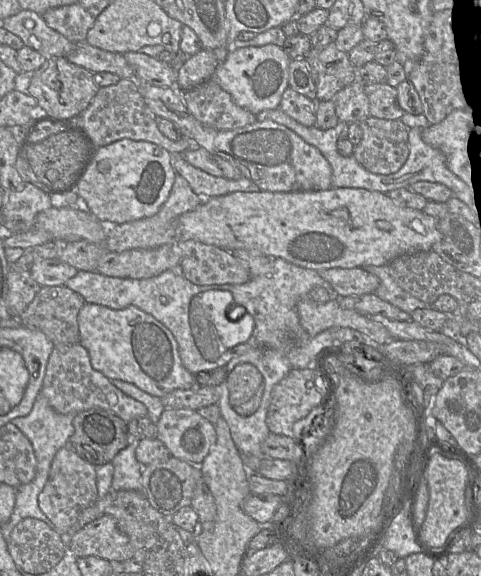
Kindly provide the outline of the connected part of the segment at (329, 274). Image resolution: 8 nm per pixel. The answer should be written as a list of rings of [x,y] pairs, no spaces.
[[[363,267],[329,268],[317,272],[339,297],[374,293],[380,285],[378,277],[364,270]]]

